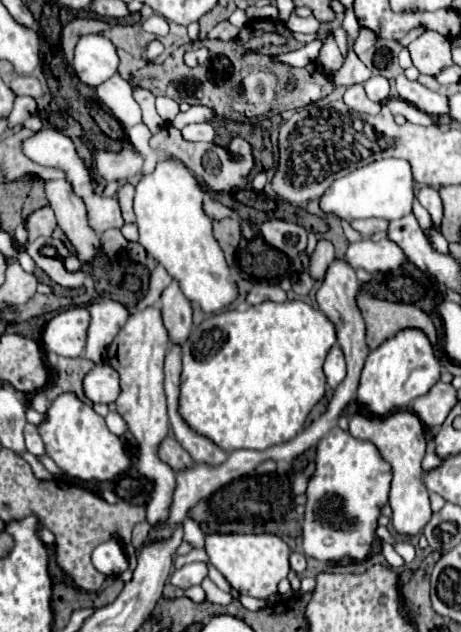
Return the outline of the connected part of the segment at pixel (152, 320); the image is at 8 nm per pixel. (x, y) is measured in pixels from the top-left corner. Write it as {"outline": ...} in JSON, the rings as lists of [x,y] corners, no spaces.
{"outline":[[[146,307],[144,311],[136,311],[128,317],[126,325],[120,329],[116,339],[108,347],[108,363],[120,375],[122,393],[116,399],[118,413],[128,423],[132,437],[138,443],[138,459],[136,469],[152,483],[150,501],[146,505],[146,521],[150,527],[162,525],[168,521],[168,511],[172,505],[172,493],[176,487],[176,473],[158,457],[158,447],[162,439],[168,435],[170,423],[166,413],[166,395],[164,395],[164,353],[168,349],[168,331],[162,323],[162,315],[158,307]]]}

